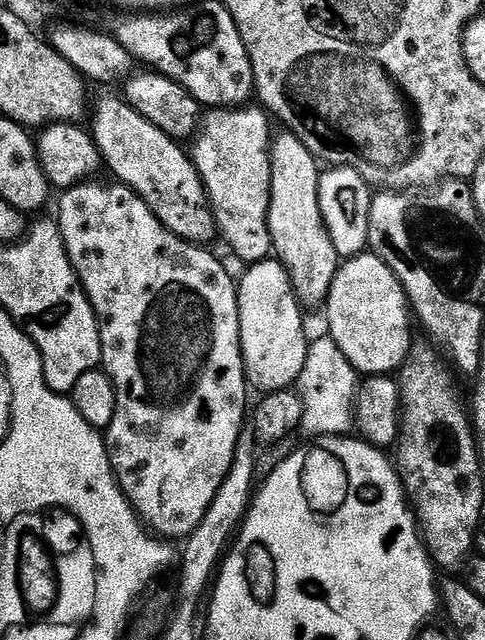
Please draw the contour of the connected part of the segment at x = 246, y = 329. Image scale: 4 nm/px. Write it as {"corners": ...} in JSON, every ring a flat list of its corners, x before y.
{"corners":[[264,260,247,267,247,273,238,283,239,291,239,339,243,349,243,365,247,377,260,386,260,391,285,390,294,387,299,381,305,366,309,337,303,331,304,307,291,285,291,277,286,267,278,260]]}

